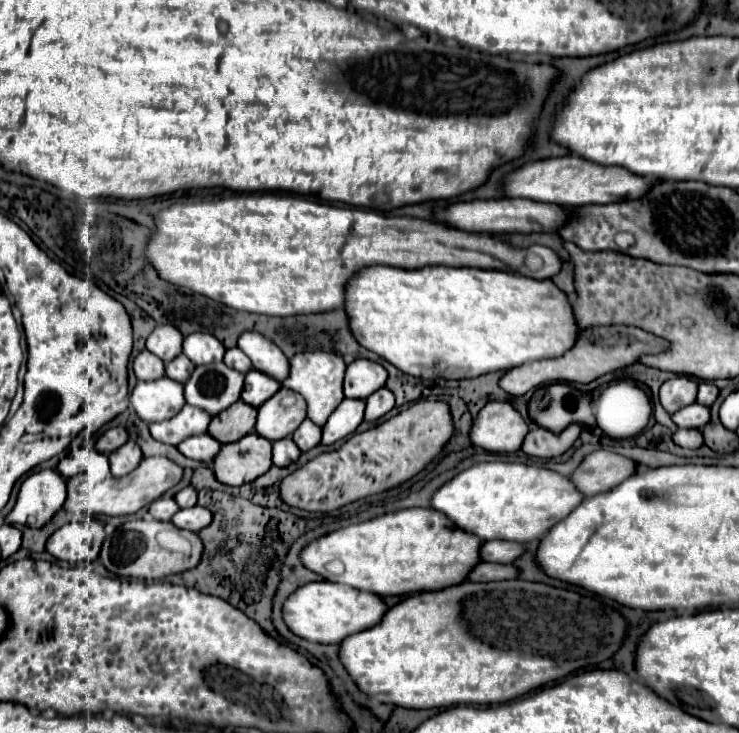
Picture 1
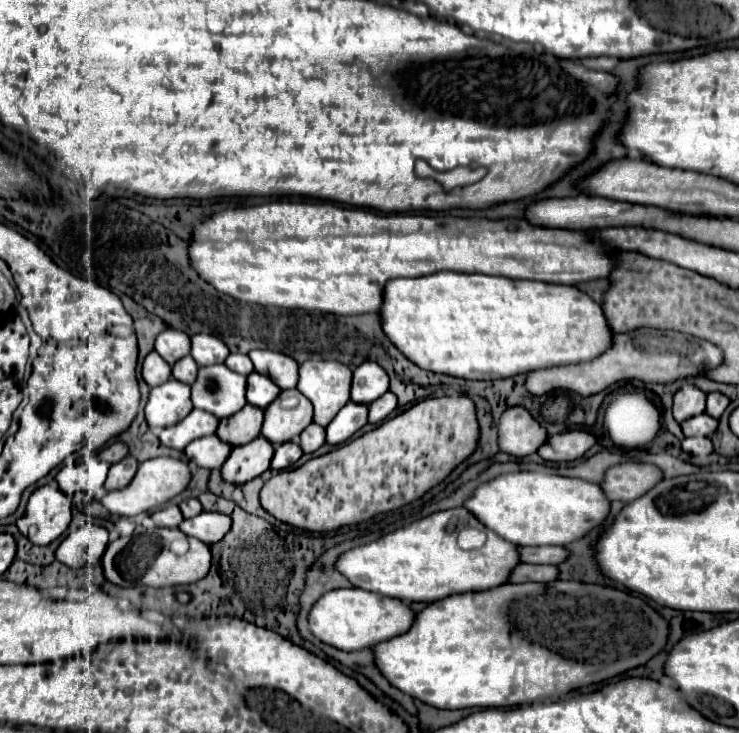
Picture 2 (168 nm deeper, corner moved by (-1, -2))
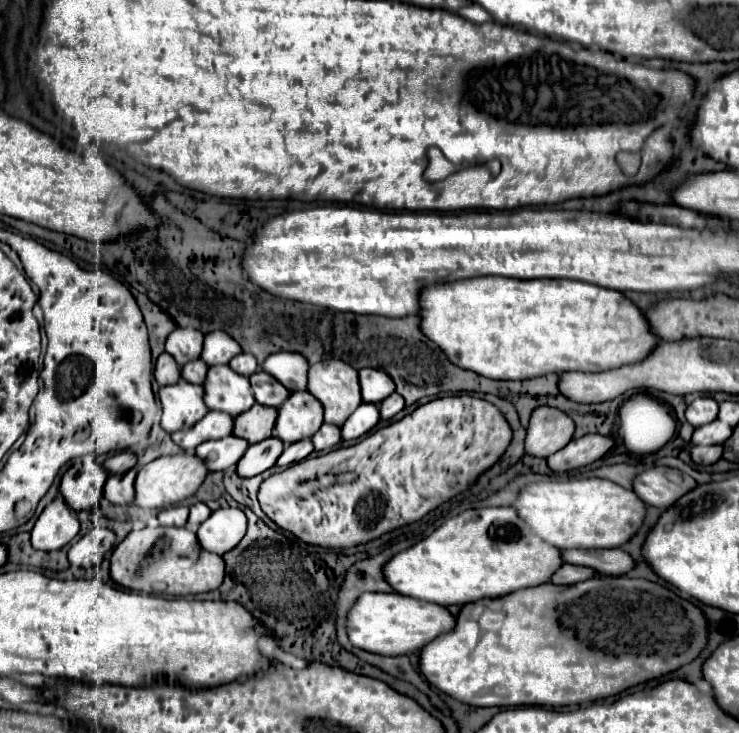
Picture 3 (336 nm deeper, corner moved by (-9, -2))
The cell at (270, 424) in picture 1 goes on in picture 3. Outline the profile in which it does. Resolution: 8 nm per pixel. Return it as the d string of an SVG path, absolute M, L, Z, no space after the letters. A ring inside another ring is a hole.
M307 390L288 396L286 404L278 408L274 436L286 446L310 438L322 426L322 404Z

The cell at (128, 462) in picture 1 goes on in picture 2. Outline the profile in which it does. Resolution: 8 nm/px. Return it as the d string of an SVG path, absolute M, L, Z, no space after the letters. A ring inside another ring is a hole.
M126 456L122 462L110 466L108 478L104 482L104 490L106 492L112 492L112 490L126 488L130 484L130 480L134 478L136 468L138 468L138 460L134 456Z

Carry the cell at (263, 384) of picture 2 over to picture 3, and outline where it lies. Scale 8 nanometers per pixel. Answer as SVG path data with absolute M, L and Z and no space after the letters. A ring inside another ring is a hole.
M266 372L252 374L250 384L252 384L252 390L254 390L256 402L262 404L262 406L278 408L290 396L290 392L282 384L278 384L278 380L274 380L274 376L270 376Z

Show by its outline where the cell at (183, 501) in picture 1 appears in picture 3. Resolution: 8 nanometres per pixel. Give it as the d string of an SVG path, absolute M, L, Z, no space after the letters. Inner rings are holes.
M198 502L198 504L190 506L190 518L188 518L188 522L190 524L202 524L210 514L212 514L212 510L206 504Z

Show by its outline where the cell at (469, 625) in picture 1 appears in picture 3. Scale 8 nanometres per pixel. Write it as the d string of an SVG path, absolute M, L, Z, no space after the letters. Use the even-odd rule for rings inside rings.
M590 578L572 586L556 586L556 584L540 584L540 586L532 586L532 588L522 588L516 590L512 594L506 594L502 598L482 598L476 602L470 602L466 606L460 608L458 616L456 616L456 624L452 630L436 636L432 642L424 644L418 650L418 666L420 666L420 674L432 684L436 686L440 692L452 696L458 702L464 702L468 706L576 706L576 704L584 704L584 702L594 702L594 700L602 700L608 696L614 696L626 688L632 688L636 684L642 684L646 680L658 678L666 672L672 672L688 662L692 662L700 650L706 644L706 620L700 612L698 606L694 606L690 600L680 598L676 592L642 580L642 578Z

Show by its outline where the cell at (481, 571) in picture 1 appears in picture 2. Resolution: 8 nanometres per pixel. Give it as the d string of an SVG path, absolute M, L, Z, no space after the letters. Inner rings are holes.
M520 564L510 576L510 582L554 582L558 580L560 570L556 566L534 566Z

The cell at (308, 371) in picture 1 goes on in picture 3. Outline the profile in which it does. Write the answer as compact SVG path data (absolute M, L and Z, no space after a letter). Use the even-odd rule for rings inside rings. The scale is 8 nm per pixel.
M322 360L308 370L308 392L324 406L324 422L342 426L362 404L358 372L342 360Z

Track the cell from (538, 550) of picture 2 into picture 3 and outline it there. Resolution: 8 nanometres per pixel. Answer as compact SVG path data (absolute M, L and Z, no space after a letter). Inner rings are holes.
M594 548L594 550L562 550L560 552L562 562L564 564L576 564L576 566L588 566L600 574L608 574L608 576L620 576L626 574L634 562L632 558L620 550L620 548L612 548L612 550L602 550L602 548Z

